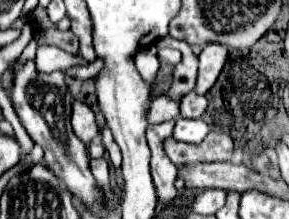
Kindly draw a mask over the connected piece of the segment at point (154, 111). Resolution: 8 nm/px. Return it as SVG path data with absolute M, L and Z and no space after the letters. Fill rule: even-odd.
M161 94L149 102L147 108L147 124L159 124L179 116L179 104L169 100L167 94Z

